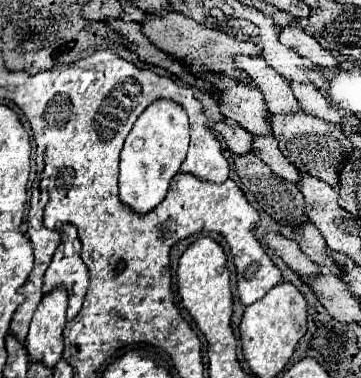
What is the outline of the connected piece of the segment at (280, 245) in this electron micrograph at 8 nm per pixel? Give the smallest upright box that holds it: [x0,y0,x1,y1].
[265,232,321,278]

